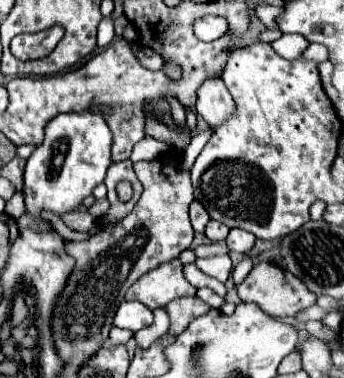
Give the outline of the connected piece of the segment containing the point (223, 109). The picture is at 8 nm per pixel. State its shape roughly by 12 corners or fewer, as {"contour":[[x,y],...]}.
{"contour":[[220,75],[198,89],[196,111],[210,127],[234,113]]}

